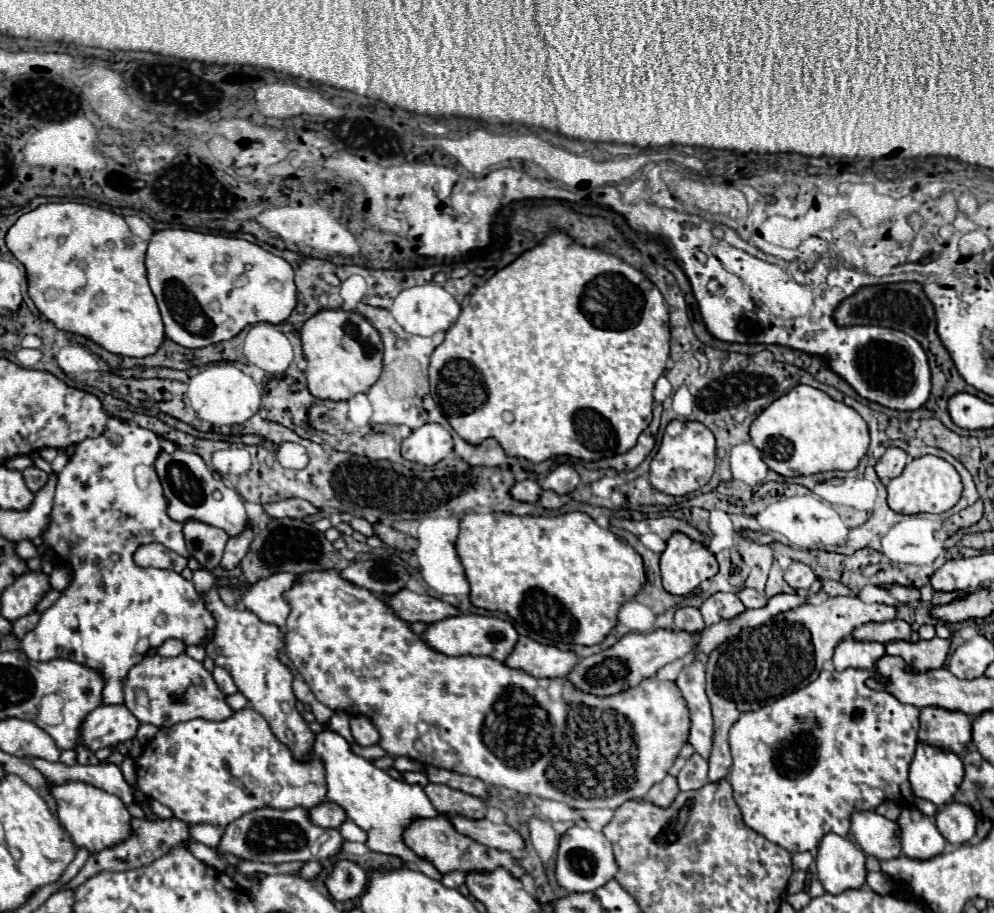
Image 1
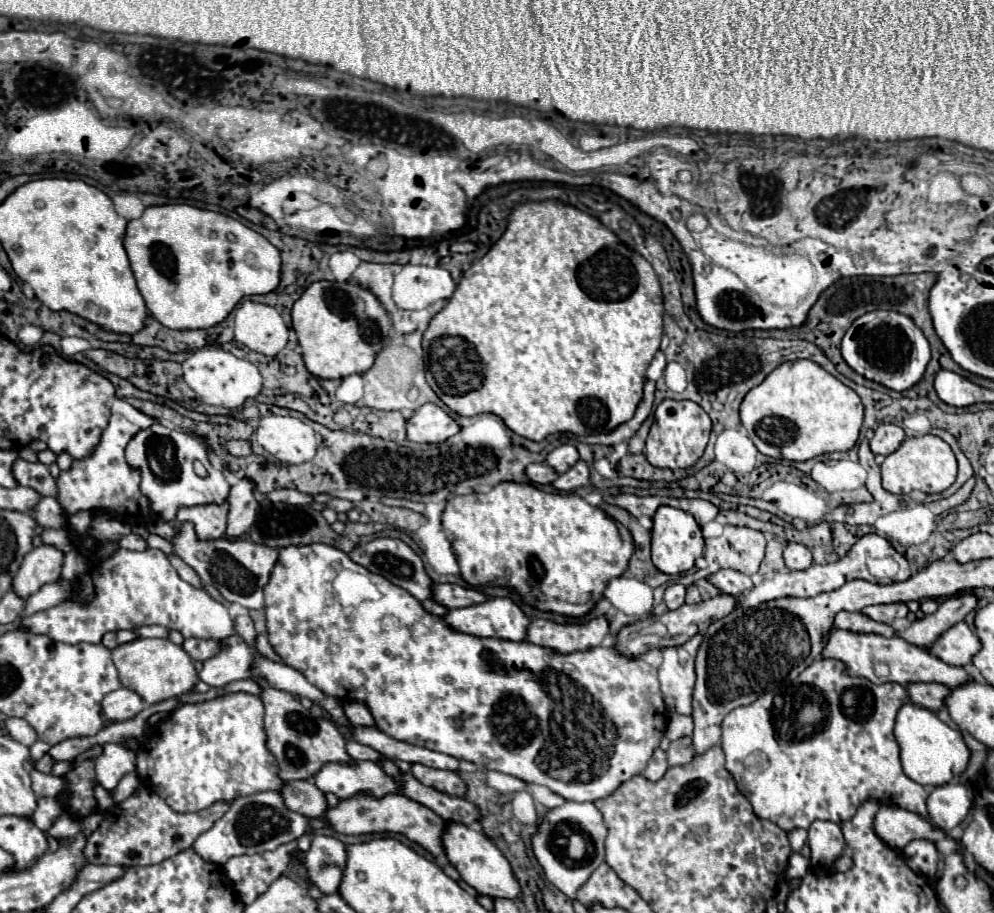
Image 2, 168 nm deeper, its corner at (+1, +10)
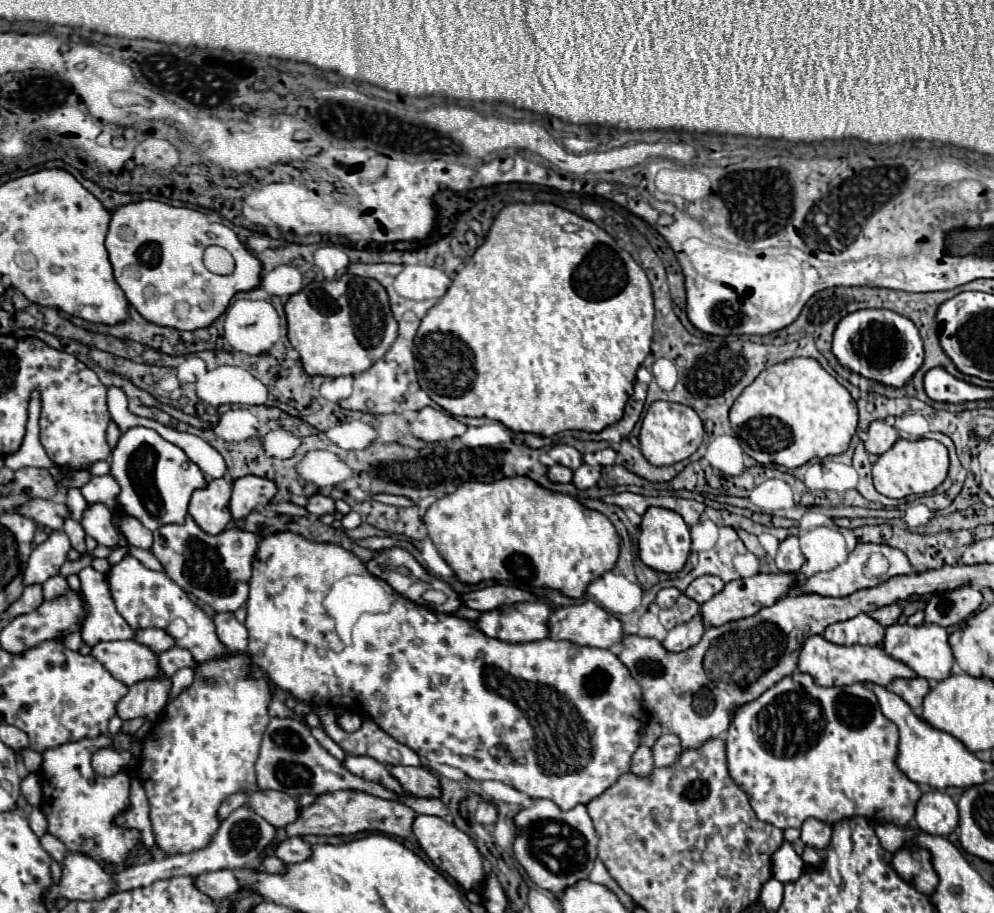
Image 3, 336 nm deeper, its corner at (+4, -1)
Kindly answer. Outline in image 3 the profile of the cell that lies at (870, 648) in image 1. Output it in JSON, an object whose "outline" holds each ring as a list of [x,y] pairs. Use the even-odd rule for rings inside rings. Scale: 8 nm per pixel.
{"outline":[[[858,614],[846,622],[830,624],[824,634],[828,642],[838,646],[852,646],[852,644],[864,644],[864,646],[882,646],[884,638],[884,626],[870,618],[868,614]]]}

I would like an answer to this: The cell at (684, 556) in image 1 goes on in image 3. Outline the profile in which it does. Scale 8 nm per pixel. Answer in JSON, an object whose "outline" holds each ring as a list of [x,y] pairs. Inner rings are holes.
{"outline":[[[652,506],[644,512],[640,524],[640,538],[638,538],[640,560],[650,566],[652,570],[660,572],[678,572],[684,568],[688,554],[690,554],[690,528],[682,520],[682,516],[668,508]]]}

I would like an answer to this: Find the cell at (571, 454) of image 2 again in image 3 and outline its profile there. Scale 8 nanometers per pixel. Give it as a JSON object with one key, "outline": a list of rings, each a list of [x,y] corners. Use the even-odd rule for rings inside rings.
{"outline":[[[568,444],[552,446],[552,448],[548,450],[548,454],[550,454],[550,458],[554,458],[558,464],[564,464],[564,466],[568,466],[568,468],[572,468],[572,470],[576,470],[576,468],[582,464],[582,454],[580,454],[576,448],[568,446]]]}

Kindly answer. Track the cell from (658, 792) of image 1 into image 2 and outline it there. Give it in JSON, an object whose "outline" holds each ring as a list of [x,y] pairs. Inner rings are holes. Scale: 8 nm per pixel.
{"outline":[[[657,749],[657,751],[653,753],[647,769],[643,771],[643,777],[649,779],[649,781],[659,781],[659,779],[663,779],[663,775],[667,773],[667,769],[669,769],[669,765],[667,765],[667,755],[665,755],[665,751],[663,751],[663,749]]]}

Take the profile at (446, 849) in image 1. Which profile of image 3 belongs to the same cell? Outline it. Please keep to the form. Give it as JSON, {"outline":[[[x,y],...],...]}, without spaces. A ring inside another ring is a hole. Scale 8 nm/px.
{"outline":[[[340,790],[340,792],[326,792],[326,794],[318,794],[316,800],[310,806],[302,806],[298,812],[296,822],[286,826],[288,836],[304,836],[304,834],[324,834],[324,836],[334,836],[334,834],[358,834],[358,832],[382,832],[382,834],[390,834],[390,836],[400,836],[406,838],[412,834],[412,820],[416,818],[416,812],[400,802],[392,802],[392,800],[384,800],[366,792],[358,792],[358,790]],[[324,810],[330,810],[332,814],[336,814],[336,818],[340,820],[340,824],[332,824],[332,826],[308,826],[306,820],[312,816],[322,814]]]}

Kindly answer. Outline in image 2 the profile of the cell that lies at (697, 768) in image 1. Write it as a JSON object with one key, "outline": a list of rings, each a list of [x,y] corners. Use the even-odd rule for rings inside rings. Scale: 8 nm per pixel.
{"outline":[[[681,737],[681,739],[673,741],[669,751],[667,751],[667,759],[669,759],[671,767],[687,765],[687,763],[693,761],[693,757],[695,757],[695,751],[693,751],[693,745],[691,745],[691,737]]]}

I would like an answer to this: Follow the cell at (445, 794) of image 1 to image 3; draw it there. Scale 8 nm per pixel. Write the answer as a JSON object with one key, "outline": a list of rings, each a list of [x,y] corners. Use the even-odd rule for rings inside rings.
{"outline":[[[390,766],[390,774],[400,782],[400,786],[420,798],[438,798],[440,782],[422,766]]]}

